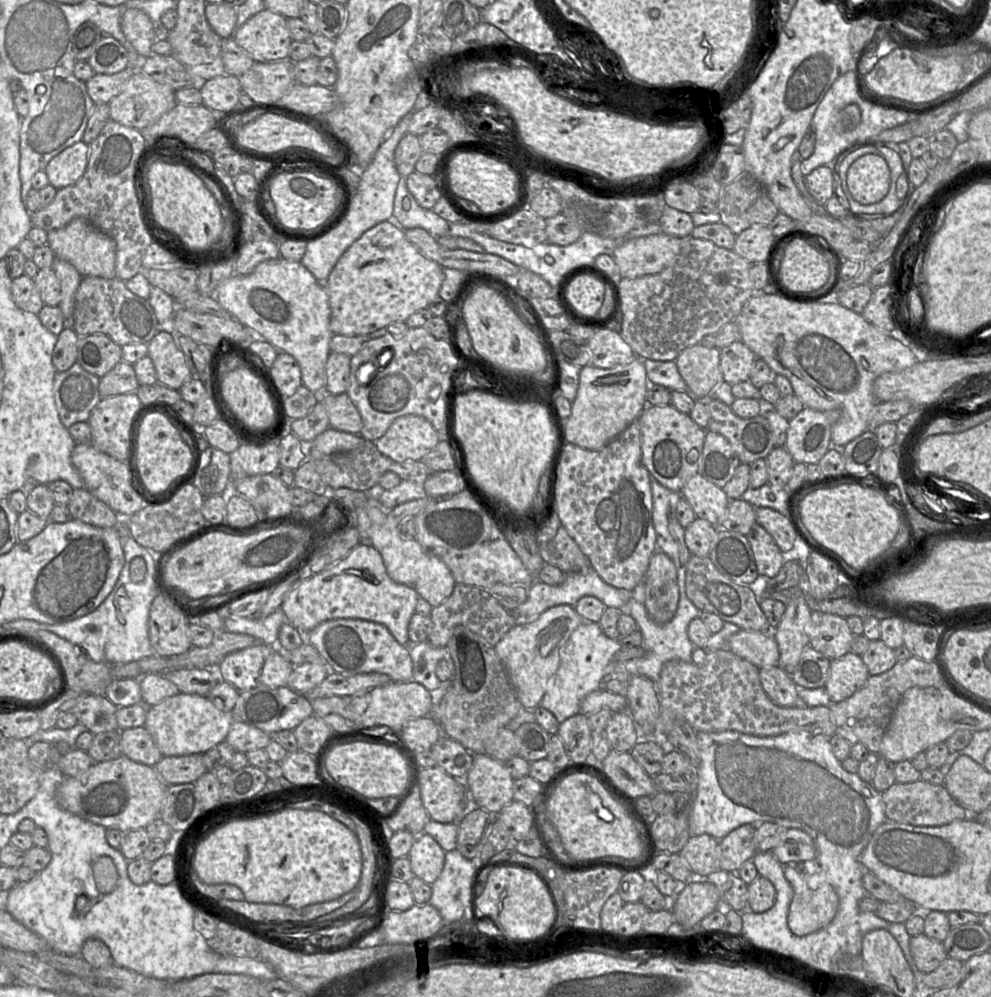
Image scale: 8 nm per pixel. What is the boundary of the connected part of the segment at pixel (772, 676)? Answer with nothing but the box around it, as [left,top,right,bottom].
[759,666,805,707]

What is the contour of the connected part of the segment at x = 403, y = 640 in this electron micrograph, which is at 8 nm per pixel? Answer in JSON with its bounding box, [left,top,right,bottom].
[281,542,419,647]

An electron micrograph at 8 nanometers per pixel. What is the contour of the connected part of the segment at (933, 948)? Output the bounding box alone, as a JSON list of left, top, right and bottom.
[910,933,948,973]

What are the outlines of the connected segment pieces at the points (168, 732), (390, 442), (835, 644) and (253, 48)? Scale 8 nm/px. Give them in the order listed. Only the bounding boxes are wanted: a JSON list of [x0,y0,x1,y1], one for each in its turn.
[[144,692,233,757],[374,414,441,462],[806,611,854,660],[233,9,292,63]]

